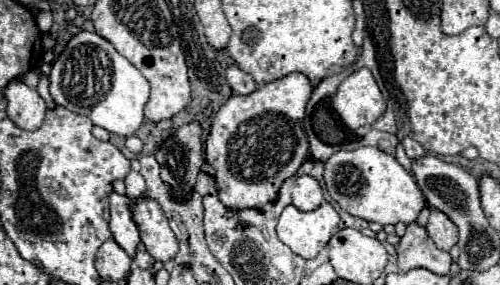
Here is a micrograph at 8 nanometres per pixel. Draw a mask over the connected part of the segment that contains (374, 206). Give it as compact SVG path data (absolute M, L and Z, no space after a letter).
M371 146L351 152L335 152L325 162L323 178L329 196L341 206L341 210L367 222L379 222L383 226L397 222L415 222L425 202L415 178L395 160L395 156Z

